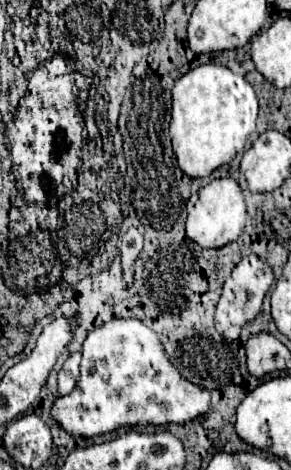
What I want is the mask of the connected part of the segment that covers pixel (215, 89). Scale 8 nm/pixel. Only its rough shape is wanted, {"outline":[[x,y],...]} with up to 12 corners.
{"outline":[[200,65],[172,89],[178,167],[204,179],[256,129],[252,85]]}

